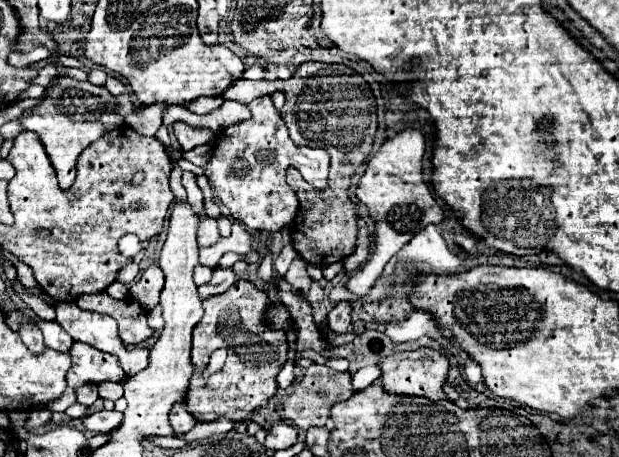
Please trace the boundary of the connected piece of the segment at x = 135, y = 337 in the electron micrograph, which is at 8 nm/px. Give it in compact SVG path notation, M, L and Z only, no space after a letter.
M102 291L102 293L78 297L76 305L80 309L98 311L98 313L106 313L106 315L114 317L120 327L120 337L122 337L124 345L140 343L154 333L146 323L146 311L140 309L140 305L136 305L136 301L132 301L130 297L118 301Z

